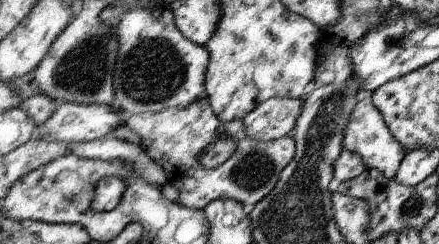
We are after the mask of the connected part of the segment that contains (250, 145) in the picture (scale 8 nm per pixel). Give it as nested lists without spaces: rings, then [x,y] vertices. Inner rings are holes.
[[[209,97],[193,103],[187,109],[169,108],[162,112],[134,114],[127,119],[128,126],[141,135],[149,156],[161,165],[167,179],[178,184],[178,202],[189,209],[206,210],[219,199],[233,199],[246,210],[252,209],[276,189],[285,167],[296,157],[295,137],[289,135],[261,142],[247,137],[243,119],[223,121],[213,107]],[[225,133],[237,141],[237,153],[219,169],[201,165],[201,155]]]

